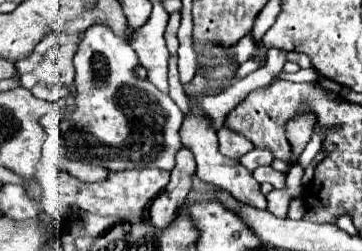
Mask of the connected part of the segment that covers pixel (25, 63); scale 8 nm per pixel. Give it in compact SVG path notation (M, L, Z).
M32 54L30 58L26 58L26 60L20 60L20 62L16 64L18 76L20 76L20 74L26 74L26 72L32 72L40 60L42 60L42 54Z

